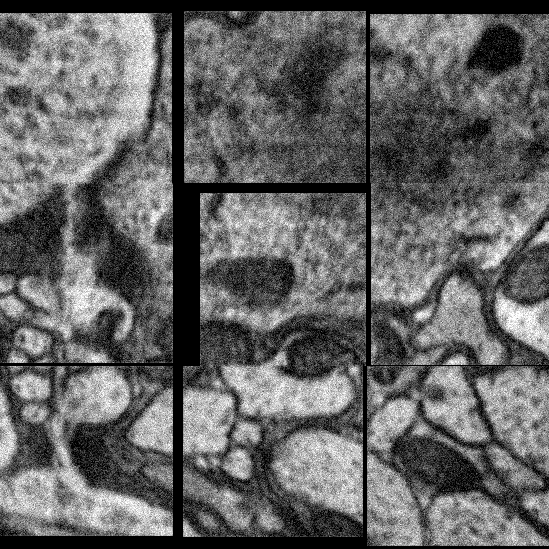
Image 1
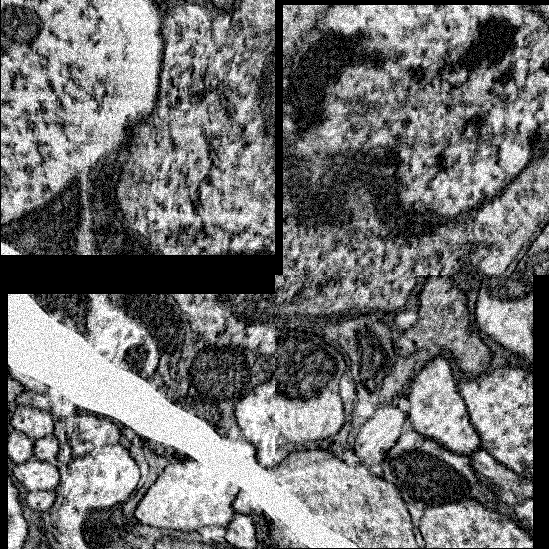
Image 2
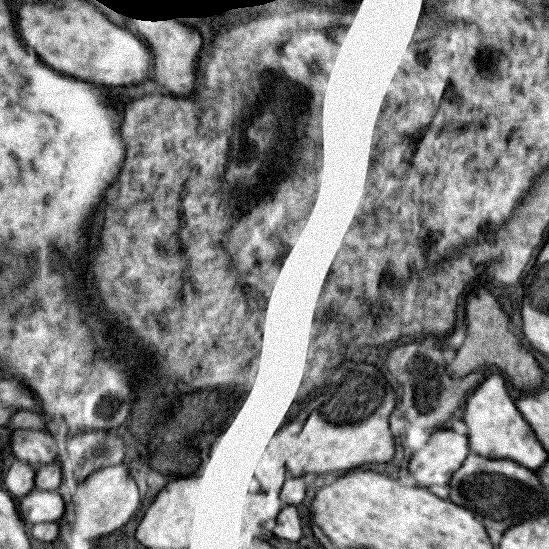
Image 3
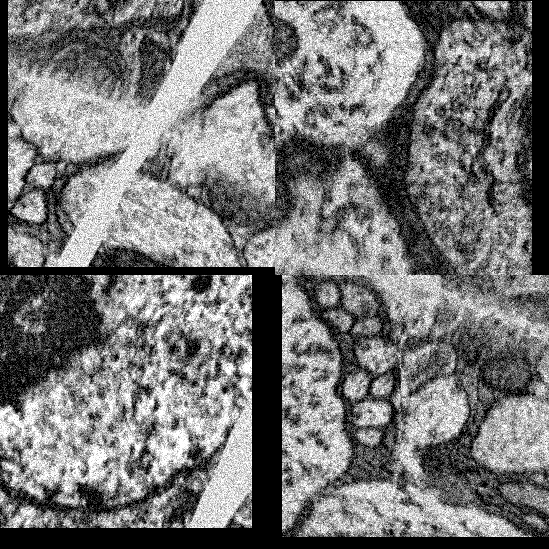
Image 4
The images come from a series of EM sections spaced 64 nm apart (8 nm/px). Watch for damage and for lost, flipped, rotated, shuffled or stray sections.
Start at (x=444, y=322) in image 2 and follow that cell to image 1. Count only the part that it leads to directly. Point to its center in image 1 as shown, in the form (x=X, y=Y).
(x=460, y=319)

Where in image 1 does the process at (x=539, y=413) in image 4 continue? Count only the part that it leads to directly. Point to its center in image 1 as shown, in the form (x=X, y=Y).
(x=191, y=420)

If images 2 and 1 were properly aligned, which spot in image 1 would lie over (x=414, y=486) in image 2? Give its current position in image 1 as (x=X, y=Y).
(x=423, y=474)

